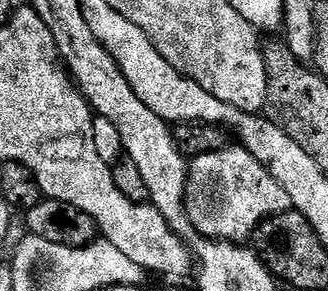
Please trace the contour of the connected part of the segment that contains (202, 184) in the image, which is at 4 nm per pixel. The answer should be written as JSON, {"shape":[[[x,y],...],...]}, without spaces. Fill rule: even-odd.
{"shape":[[[228,147],[201,155],[190,162],[187,171],[187,214],[195,230],[217,241],[243,243],[267,217],[292,208],[285,187],[242,147]]]}

